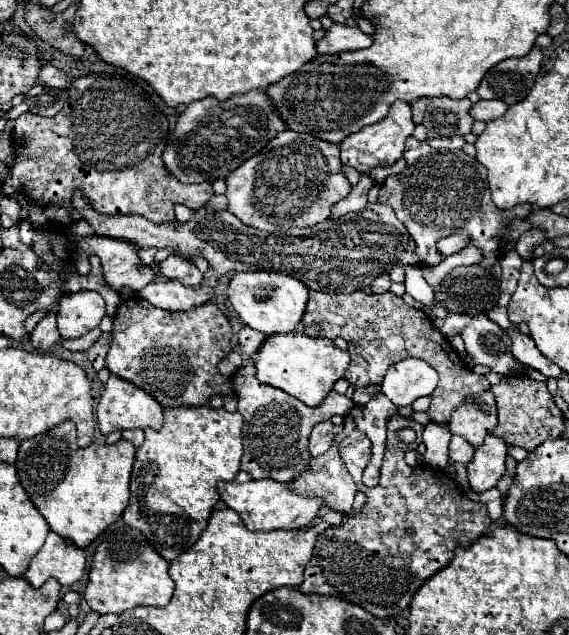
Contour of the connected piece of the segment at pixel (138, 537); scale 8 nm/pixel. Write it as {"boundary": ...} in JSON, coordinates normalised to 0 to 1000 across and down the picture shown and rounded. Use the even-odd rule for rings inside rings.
{"boundary":[[[206,817],[174,849],[146,940],[153,953],[178,969],[216,965],[241,953],[286,956],[304,937],[304,912],[297,909],[293,893],[297,887],[265,865],[265,855],[244,833],[234,833],[220,827],[216,817]]]}

